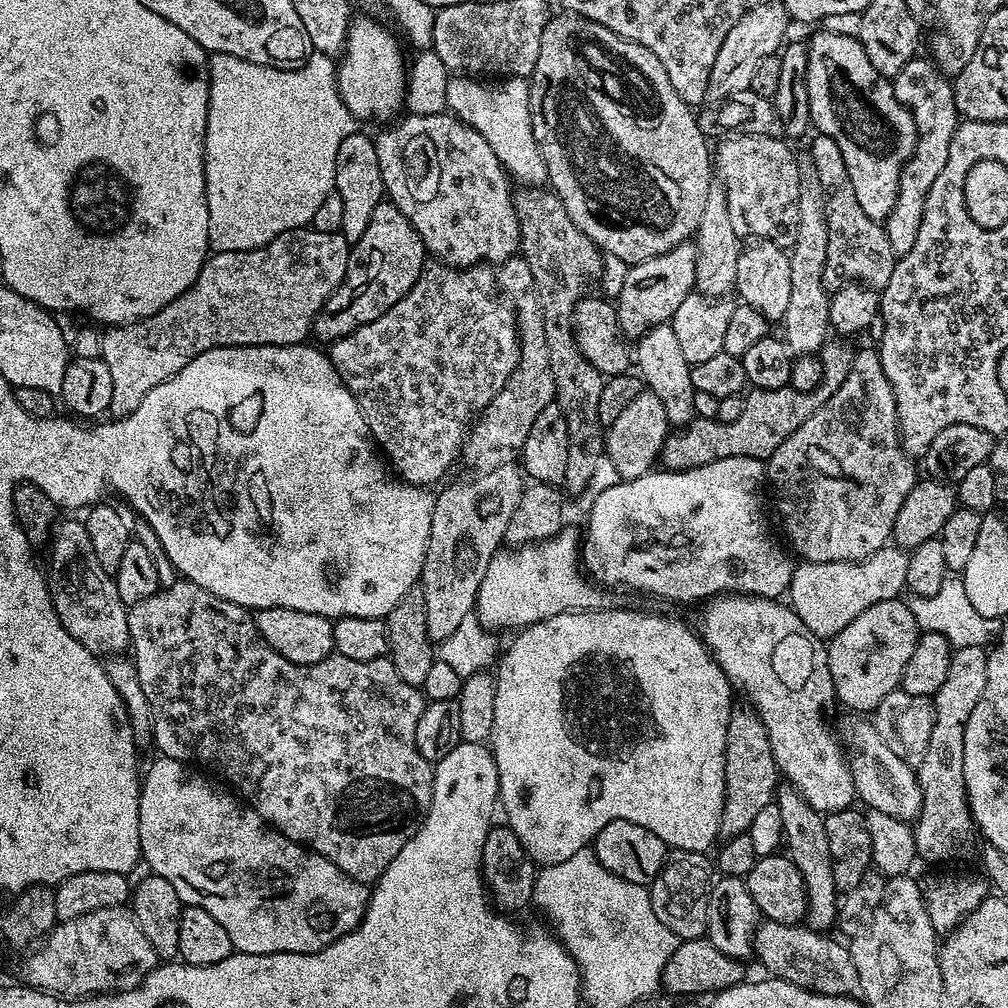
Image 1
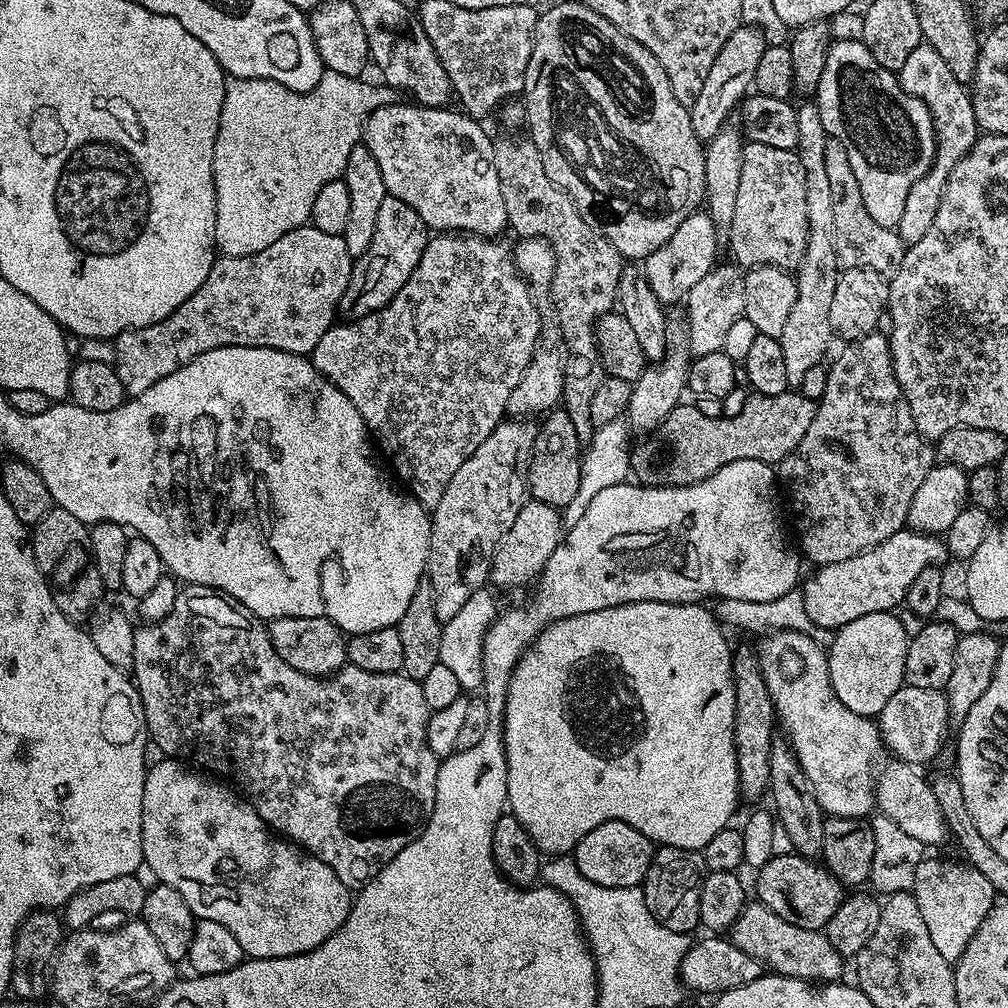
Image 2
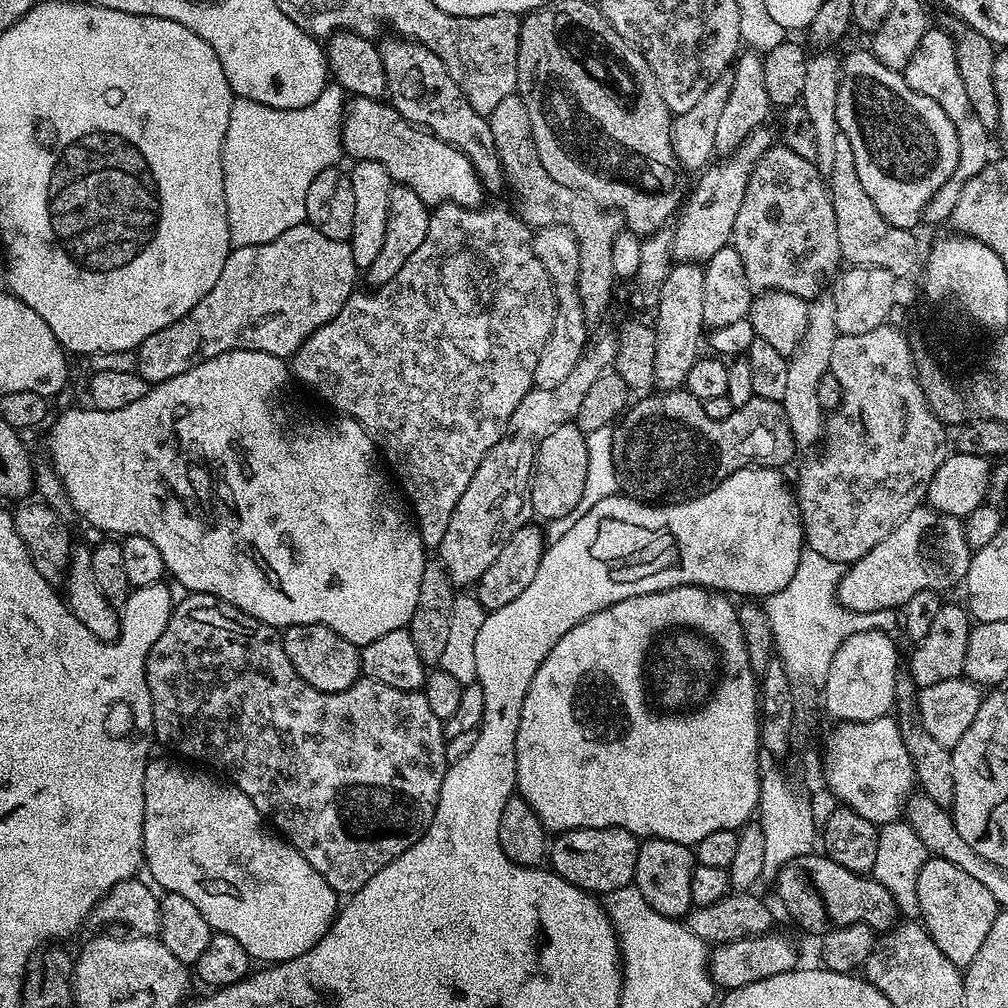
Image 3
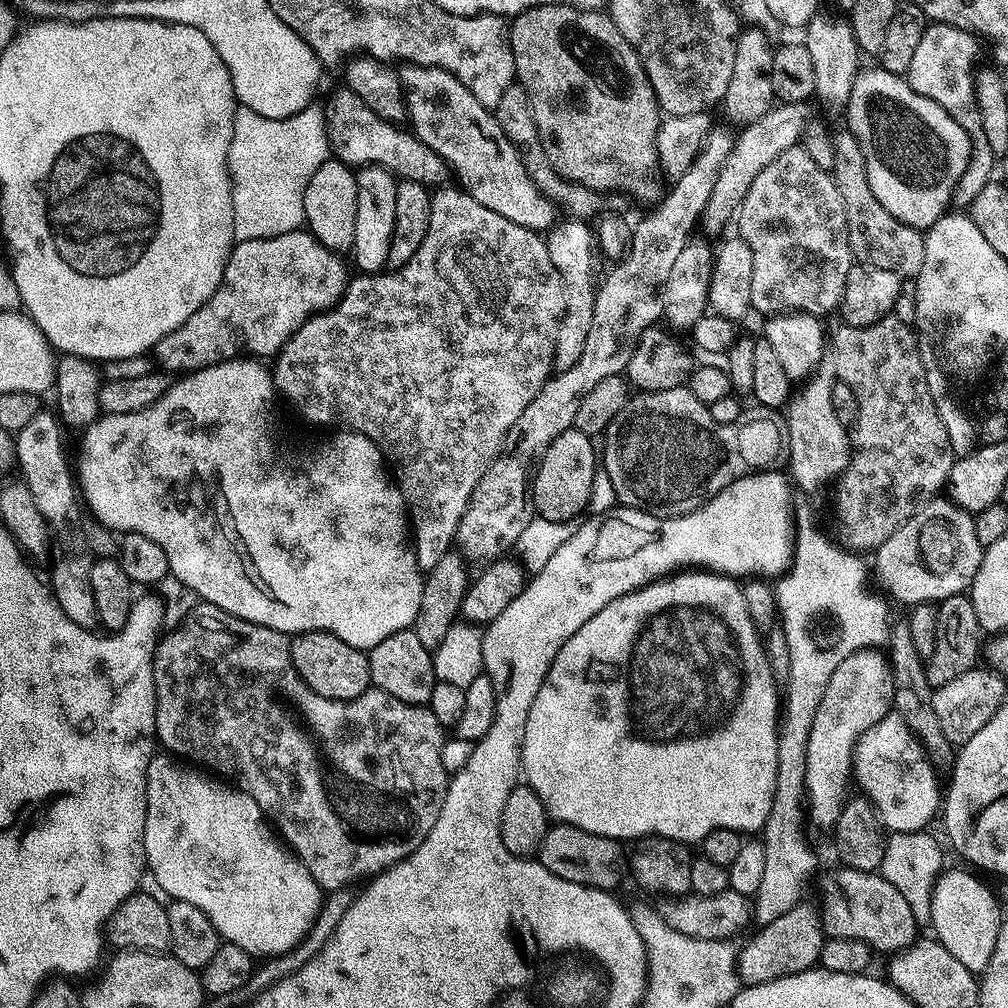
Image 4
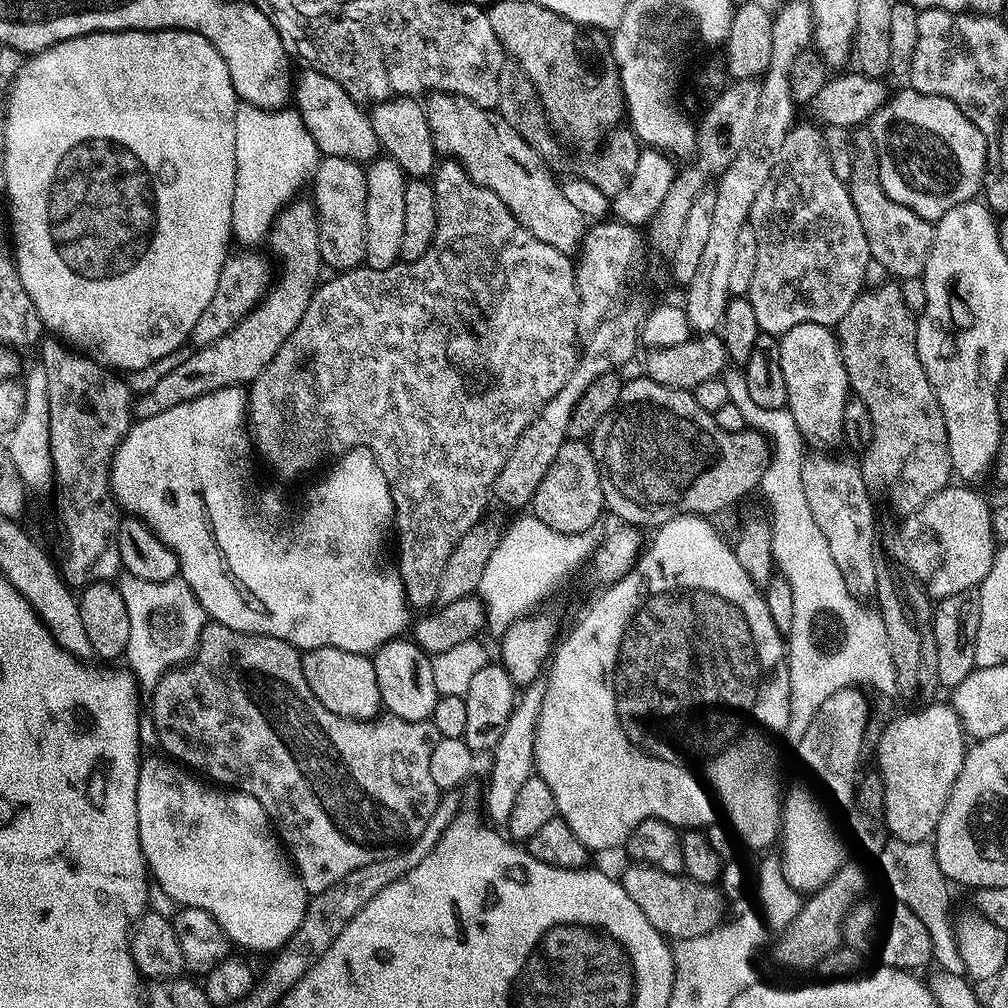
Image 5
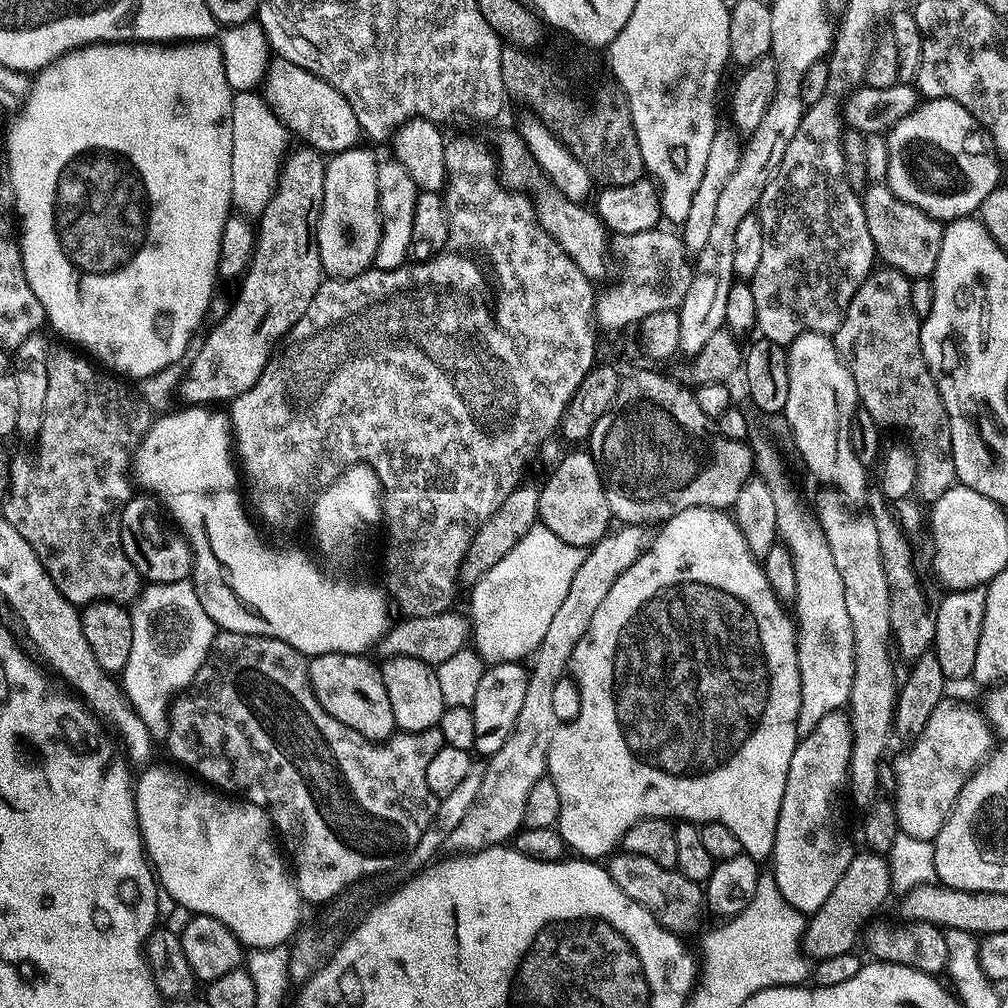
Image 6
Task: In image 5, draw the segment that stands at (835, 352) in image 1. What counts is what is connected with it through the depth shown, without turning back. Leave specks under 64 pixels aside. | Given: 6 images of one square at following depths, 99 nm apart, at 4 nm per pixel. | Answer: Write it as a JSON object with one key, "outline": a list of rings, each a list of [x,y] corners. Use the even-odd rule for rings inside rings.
{"outline":[[[641,378],[641,380],[624,380],[622,386],[622,394],[616,403],[616,410],[611,417],[610,425],[612,429],[608,432],[608,441],[604,444],[604,449],[598,452],[598,461],[600,469],[600,478],[603,481],[604,502],[607,511],[613,512],[614,515],[628,526],[645,526],[644,524],[652,524],[651,526],[659,526],[670,522],[679,516],[703,516],[711,517],[711,512],[720,512],[723,508],[728,508],[731,504],[736,504],[743,498],[747,492],[755,493],[760,486],[760,479],[768,465],[768,459],[772,456],[770,441],[768,441],[761,432],[745,430],[743,432],[727,432],[722,430],[716,424],[716,417],[713,413],[702,410],[702,406],[698,406],[698,402],[694,402],[691,391],[682,388],[671,388],[670,386],[662,386],[658,382]]]}

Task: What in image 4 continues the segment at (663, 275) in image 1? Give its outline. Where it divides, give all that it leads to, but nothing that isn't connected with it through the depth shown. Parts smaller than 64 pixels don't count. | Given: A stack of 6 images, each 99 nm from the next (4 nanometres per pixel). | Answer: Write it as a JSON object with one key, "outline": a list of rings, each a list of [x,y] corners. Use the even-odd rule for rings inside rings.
{"outline":[[[780,102],[766,114],[762,114],[762,118],[747,121],[741,127],[744,129],[736,136],[730,158],[726,158],[726,166],[722,166],[718,174],[718,182],[714,182],[710,202],[706,202],[704,207],[702,224],[708,228],[720,228],[728,218],[730,220],[737,213],[744,200],[744,192],[750,190],[750,182],[754,182],[756,175],[766,170],[766,166],[770,166],[770,162],[778,158],[778,154],[782,154],[788,148],[795,148],[801,143],[806,126],[814,119],[812,106],[808,102],[789,104]]]}

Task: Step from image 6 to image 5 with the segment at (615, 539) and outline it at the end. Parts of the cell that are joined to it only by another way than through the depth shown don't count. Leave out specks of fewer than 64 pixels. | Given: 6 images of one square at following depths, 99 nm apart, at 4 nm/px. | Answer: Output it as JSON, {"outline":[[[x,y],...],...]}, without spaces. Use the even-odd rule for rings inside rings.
{"outline":[[[541,678],[523,687],[514,710],[510,714],[510,722],[506,722],[506,730],[491,753],[492,773],[488,776],[488,789],[484,792],[484,808],[488,811],[489,818],[487,817],[487,819],[493,825],[507,825],[510,818],[510,809],[514,806],[514,797],[526,782],[526,778],[534,775],[536,762],[534,758],[534,738],[536,737],[536,727],[538,726],[538,718],[542,710],[547,685],[547,679]]]}

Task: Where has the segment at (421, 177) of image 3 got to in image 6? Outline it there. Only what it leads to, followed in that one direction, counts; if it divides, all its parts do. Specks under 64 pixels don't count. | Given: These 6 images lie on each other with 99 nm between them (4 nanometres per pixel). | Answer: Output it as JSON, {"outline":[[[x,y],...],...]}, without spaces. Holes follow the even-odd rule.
{"outline":[[[279,58],[269,59],[267,71],[262,81],[262,97],[268,104],[268,109],[281,120],[293,137],[301,136],[303,143],[309,148],[315,148],[321,154],[344,152],[355,148],[361,143],[362,133],[358,126],[358,118],[354,118],[354,110],[350,110],[350,102],[330,86],[322,78],[318,78],[310,70],[302,70],[302,66],[294,66],[294,62]]]}

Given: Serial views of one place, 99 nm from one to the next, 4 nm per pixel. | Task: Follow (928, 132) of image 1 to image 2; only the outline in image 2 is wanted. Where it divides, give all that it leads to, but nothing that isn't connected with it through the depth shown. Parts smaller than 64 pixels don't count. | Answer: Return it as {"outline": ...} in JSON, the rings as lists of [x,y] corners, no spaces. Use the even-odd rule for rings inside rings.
{"outline":[[[921,42],[906,58],[906,66],[898,73],[902,90],[914,98],[924,102],[930,110],[934,130],[936,131],[936,163],[914,186],[910,186],[910,194],[906,194],[906,206],[902,209],[902,218],[898,218],[895,230],[907,246],[919,242],[934,223],[934,214],[938,214],[938,202],[942,202],[942,190],[946,186],[946,178],[950,178],[950,170],[959,162],[960,157],[967,156],[972,144],[976,141],[978,129],[974,118],[974,106],[965,81],[954,78],[950,74],[950,66],[942,62],[936,48]]]}

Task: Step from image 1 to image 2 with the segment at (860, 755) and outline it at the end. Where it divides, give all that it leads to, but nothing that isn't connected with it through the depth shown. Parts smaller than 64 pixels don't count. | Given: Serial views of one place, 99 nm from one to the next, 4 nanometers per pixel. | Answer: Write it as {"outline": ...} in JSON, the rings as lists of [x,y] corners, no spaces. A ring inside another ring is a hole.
{"outline":[[[889,759],[889,764],[884,769],[879,769],[878,783],[876,785],[876,808],[894,822],[910,838],[918,838],[918,842],[925,846],[940,844],[944,839],[949,839],[950,831],[945,816],[938,806],[938,798],[934,798],[934,790],[929,777],[923,776],[921,769],[904,760]]]}

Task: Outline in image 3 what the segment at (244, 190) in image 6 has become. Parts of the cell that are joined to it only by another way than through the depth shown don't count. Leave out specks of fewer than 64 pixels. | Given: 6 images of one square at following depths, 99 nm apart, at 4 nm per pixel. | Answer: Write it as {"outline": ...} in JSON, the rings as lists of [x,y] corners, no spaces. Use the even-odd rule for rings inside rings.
{"outline":[[[339,86],[321,87],[318,98],[313,104],[308,104],[305,108],[271,108],[265,104],[259,104],[253,100],[233,99],[230,118],[226,126],[226,138],[224,139],[224,149],[222,154],[222,174],[224,175],[224,197],[226,198],[226,218],[228,219],[228,230],[230,238],[235,247],[254,246],[255,244],[265,244],[278,234],[286,234],[294,226],[303,224],[306,221],[306,190],[310,190],[310,182],[322,174],[322,170],[333,167],[337,163],[336,159],[342,156],[342,145],[340,143],[340,125],[344,123],[344,110],[346,107],[346,93]]]}

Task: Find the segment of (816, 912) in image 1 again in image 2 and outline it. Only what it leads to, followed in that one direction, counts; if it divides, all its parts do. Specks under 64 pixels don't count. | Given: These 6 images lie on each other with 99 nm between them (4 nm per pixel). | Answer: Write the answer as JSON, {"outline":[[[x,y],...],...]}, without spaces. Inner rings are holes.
{"outline":[[[773,739],[770,746],[770,797],[772,796],[771,807],[774,809],[775,819],[779,827],[790,834],[790,842],[793,849],[801,856],[816,858],[824,851],[824,821],[826,814],[820,809],[818,798],[794,754],[792,745],[787,739]]]}

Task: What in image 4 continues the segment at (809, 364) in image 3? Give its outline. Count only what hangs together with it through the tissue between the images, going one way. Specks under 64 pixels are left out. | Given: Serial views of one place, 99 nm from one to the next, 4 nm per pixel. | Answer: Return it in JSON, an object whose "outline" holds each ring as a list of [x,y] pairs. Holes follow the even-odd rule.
{"outline":[[[825,358],[820,361],[820,367],[812,373],[801,387],[805,388],[801,392],[799,389],[786,405],[786,460],[788,456],[789,468],[787,468],[787,471],[790,473],[791,483],[797,489],[800,487],[804,492],[822,491],[832,479],[833,483],[837,478],[843,476],[852,459],[853,450],[849,429],[844,428],[842,422],[838,422],[838,414],[834,414],[832,387],[835,386],[836,381],[834,362],[830,358]]]}

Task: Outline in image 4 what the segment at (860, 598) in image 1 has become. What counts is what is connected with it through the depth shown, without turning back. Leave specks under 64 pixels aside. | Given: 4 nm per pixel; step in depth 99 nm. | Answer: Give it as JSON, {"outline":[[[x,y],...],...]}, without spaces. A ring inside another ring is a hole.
{"outline":[[[933,498],[922,505],[905,524],[894,530],[894,534],[890,534],[890,538],[886,538],[886,542],[882,542],[880,548],[875,549],[874,556],[880,563],[880,576],[888,587],[887,595],[893,601],[901,600],[902,603],[908,604],[907,606],[915,606],[959,596],[971,589],[974,578],[978,574],[985,548],[978,542],[973,513],[952,503],[951,499],[940,499]]]}

